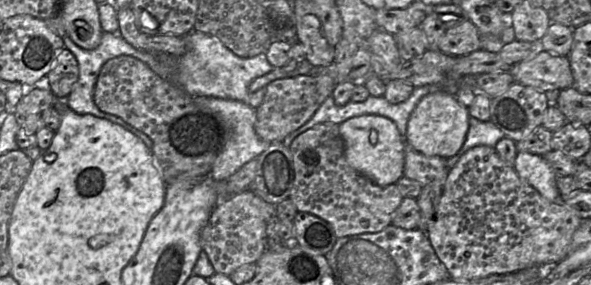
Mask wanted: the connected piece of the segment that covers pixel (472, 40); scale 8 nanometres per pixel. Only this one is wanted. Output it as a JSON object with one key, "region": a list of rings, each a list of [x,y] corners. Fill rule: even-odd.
{"region":[[[467,19],[451,28],[446,29],[446,32],[444,33],[444,35],[437,42],[436,47],[431,47],[431,48],[436,48],[443,53],[446,53],[452,56],[466,55],[468,53],[471,53],[481,48],[481,33],[479,32],[476,25]]]}

